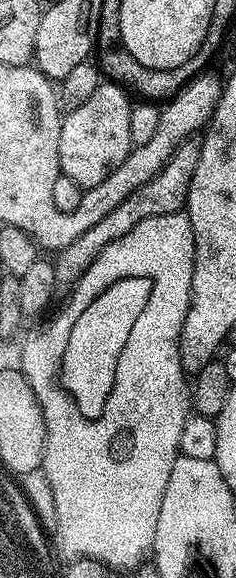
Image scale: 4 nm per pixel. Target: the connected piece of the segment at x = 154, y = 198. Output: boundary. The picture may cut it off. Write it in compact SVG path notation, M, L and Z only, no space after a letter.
M198 142L182 143L173 153L172 159L161 168L151 181L146 181L145 185L141 185L139 189L129 194L129 197L121 202L121 205L106 214L101 221L95 221L93 229L85 229L85 233L81 233L81 237L77 237L77 241L73 241L71 245L58 252L53 259L56 284L74 285L78 283L80 277L89 269L89 265L93 265L93 261L101 253L101 249L105 249L105 245L125 237L125 233L129 233L129 229L133 229L133 225L137 225L149 217L161 217L169 213L183 211L187 206L189 185L193 181L193 173L197 173L199 149Z

